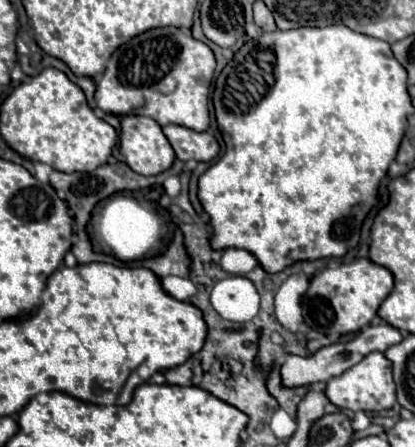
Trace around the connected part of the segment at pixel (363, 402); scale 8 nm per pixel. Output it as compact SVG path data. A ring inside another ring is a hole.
M383 352L367 354L359 364L355 364L347 372L343 372L341 376L331 378L325 384L325 396L339 410L379 412L379 410L391 408L395 404L395 384L393 384L393 378L391 378L391 362L385 358Z

